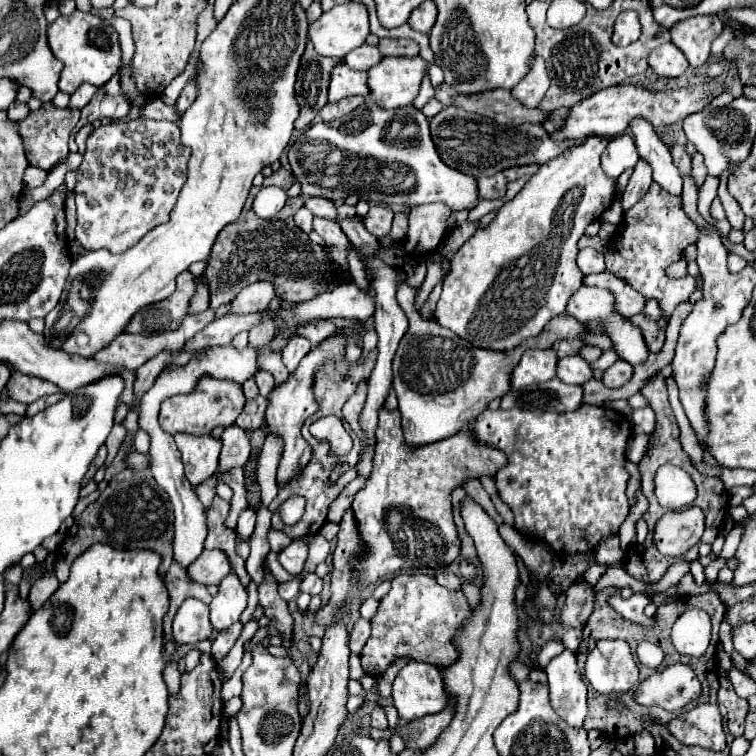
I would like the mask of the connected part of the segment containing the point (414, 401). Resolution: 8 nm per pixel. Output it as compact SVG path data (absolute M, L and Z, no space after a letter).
M410 285L398 287L396 299L406 313L410 327L400 341L400 349L396 351L392 365L394 391L398 397L398 411L402 415L402 431L410 447L424 447L428 443L448 439L450 435L456 435L460 429L468 427L470 421L474 421L474 417L478 417L492 399L502 397L504 393L510 391L510 373L516 361L520 361L522 353L530 347L550 349L556 339L580 337L582 341L596 345L602 351L612 349L610 337L586 333L584 327L568 313L554 317L544 327L542 335L534 339L534 343L524 341L520 347L508 353L478 349L468 345L468 341L456 337L450 329L444 329L434 321L422 319L412 305L412 295L416 295L414 287Z

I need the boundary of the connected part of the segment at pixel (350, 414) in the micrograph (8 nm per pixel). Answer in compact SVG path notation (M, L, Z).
M360 381L358 389L354 391L354 395L352 395L352 397L346 401L346 405L344 405L344 419L350 423L350 427L352 427L352 429L356 431L356 435L360 437L360 441L362 441L362 451L366 449L366 437L364 437L364 433L360 431L358 415L360 415L362 407L364 407L364 401L366 401L366 383Z

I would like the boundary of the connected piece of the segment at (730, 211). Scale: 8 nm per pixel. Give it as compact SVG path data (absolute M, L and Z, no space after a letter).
M732 165L720 175L720 189L718 189L718 197L720 197L720 201L722 201L722 205L724 205L724 211L726 211L726 217L728 217L728 221L730 221L730 225L734 227L734 229L742 229L742 225L744 225L744 213L742 213L742 209L740 209L740 205L730 197L730 193L726 191L726 181L728 181L728 175L732 173Z

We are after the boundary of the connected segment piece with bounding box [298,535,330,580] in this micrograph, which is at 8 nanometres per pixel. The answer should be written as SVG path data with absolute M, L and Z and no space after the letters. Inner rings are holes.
M316 535L310 543L308 543L310 551L308 551L308 559L306 559L306 565L304 565L304 571L298 575L302 580L308 575L308 573L314 573L316 571L316 565L326 561L328 557L328 551L330 551L330 543L322 537L322 535Z

